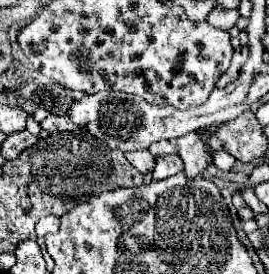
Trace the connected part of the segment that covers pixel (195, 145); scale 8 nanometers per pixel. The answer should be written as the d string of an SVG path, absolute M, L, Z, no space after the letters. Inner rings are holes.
M190 133L182 139L172 139L172 141L160 141L154 147L154 153L156 149L162 153L162 151L170 151L172 153L178 153L184 161L184 173L186 177L198 177L204 173L204 169L212 163L212 157L210 157L210 151L206 147L206 143L202 141L202 137L198 133Z

